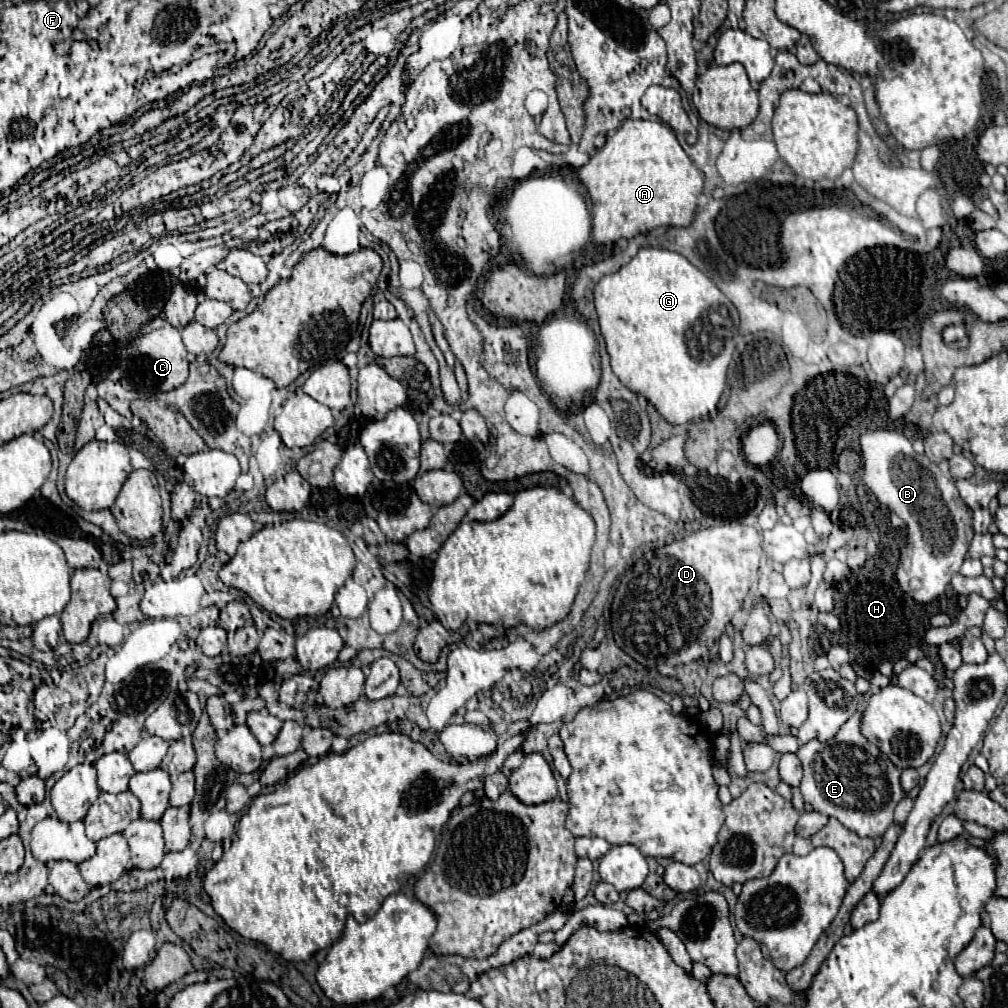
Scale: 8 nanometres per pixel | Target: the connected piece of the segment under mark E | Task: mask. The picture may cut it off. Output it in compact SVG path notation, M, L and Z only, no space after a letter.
M856 711L826 743L810 739L798 747L796 755L802 761L804 777L800 791L814 811L836 817L844 827L856 831L860 837L880 837L892 825L892 813L904 797L900 787L900 769L878 751L860 731L862 711Z

